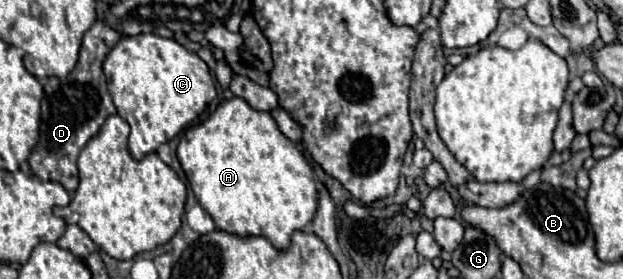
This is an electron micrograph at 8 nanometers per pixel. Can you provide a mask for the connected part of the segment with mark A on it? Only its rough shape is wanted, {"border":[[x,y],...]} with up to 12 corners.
{"border":[[231,98],[177,146],[219,230],[289,246],[315,176]]}

